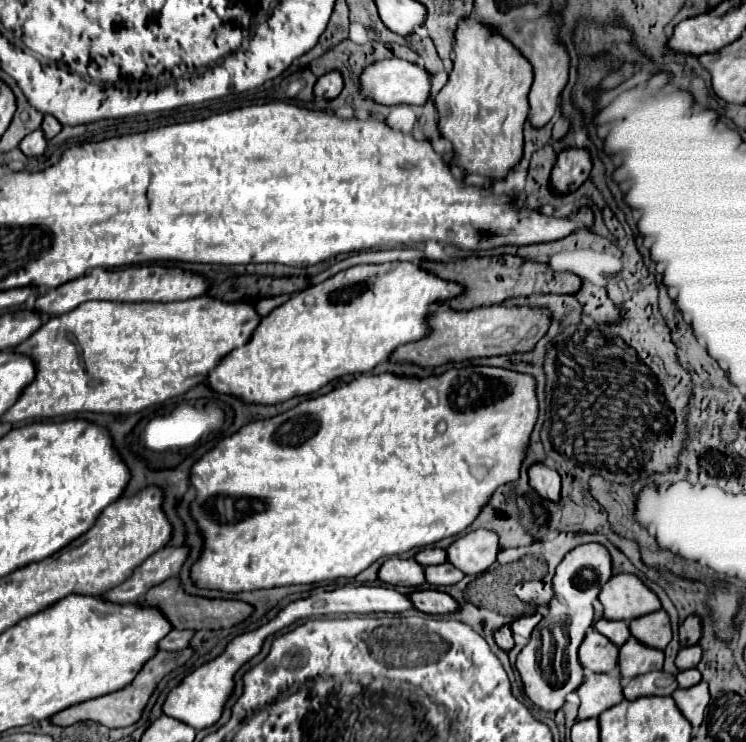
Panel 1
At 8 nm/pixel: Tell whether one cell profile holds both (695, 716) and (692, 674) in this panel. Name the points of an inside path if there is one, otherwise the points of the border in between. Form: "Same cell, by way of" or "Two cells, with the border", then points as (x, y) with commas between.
Two cells, with the border (678, 688), (688, 689), (694, 687), (696, 684), (699, 684), (701, 681)

